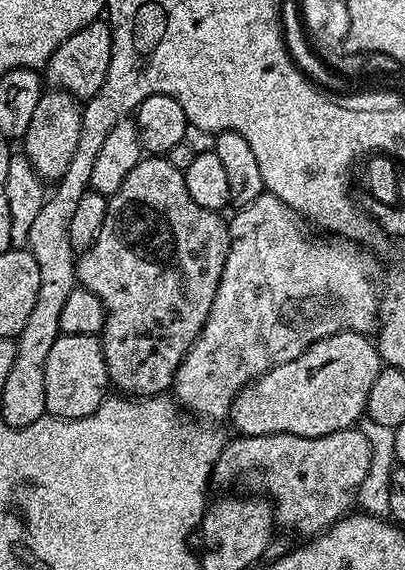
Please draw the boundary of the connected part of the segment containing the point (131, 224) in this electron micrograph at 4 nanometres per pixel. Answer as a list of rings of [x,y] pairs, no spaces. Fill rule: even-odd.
[[[158,154],[139,160],[124,178],[124,186],[107,199],[104,226],[100,226],[96,242],[77,257],[76,267],[78,284],[92,290],[106,311],[100,333],[102,353],[111,385],[119,393],[145,398],[165,393],[173,385],[180,362],[184,362],[208,318],[208,310],[212,310],[224,274],[230,229],[222,218],[219,213],[204,210],[204,206],[196,206],[192,194],[188,194],[184,172]]]

